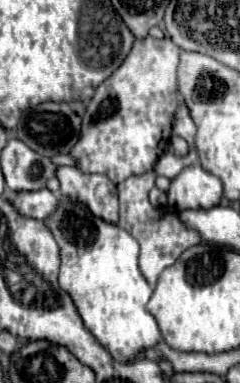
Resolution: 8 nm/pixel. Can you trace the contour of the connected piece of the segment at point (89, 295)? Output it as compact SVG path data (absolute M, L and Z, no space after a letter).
M61 199L61 207L57 207L57 215L45 219L47 227L53 231L59 247L61 247L61 273L59 283L71 295L85 327L93 333L93 337L113 355L113 359L121 363L131 363L143 357L147 349L153 349L161 341L161 331L155 317L147 311L147 301L153 293L147 279L139 269L139 243L119 225L105 223L89 215L79 203L69 203Z

